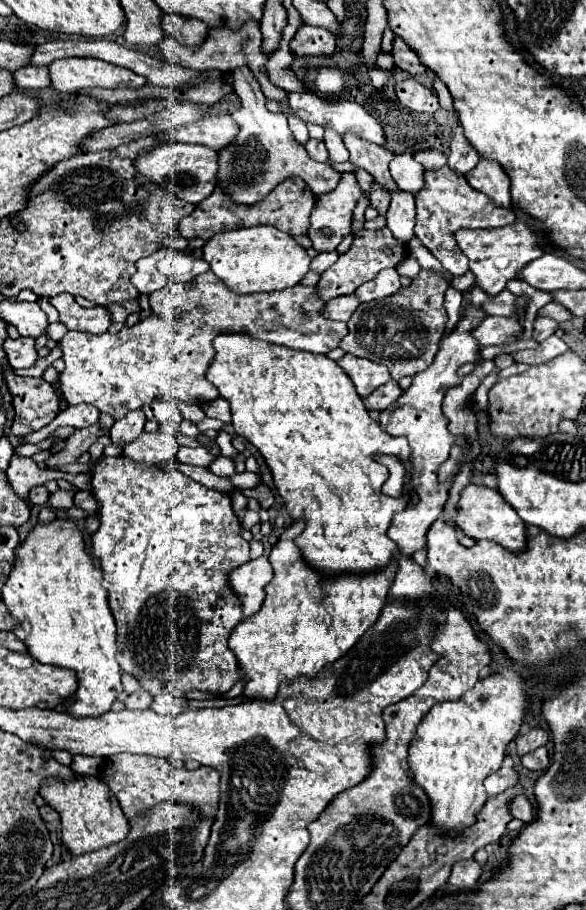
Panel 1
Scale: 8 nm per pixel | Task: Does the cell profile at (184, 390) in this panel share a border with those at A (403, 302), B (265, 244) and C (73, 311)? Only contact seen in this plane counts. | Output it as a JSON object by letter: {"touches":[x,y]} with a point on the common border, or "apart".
{"A":{"touches":[346,335]},"B":{"touches":[227,286]},"C":{"touches":[87,332]}}

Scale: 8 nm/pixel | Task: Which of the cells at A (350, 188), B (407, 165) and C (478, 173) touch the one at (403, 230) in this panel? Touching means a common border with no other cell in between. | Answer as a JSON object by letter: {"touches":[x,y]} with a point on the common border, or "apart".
{"A":"apart","B":{"touches":[407,191]},"C":"apart"}

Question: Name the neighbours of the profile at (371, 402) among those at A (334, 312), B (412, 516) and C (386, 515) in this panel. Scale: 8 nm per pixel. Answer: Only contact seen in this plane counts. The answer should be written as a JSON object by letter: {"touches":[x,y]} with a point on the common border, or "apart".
{"A":"apart","B":{"touches":[393,402]},"C":{"touches":[363,404]}}

